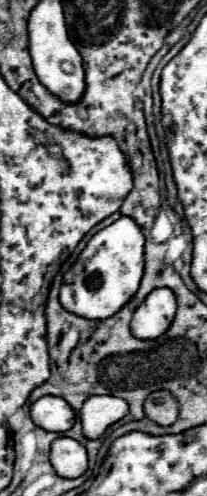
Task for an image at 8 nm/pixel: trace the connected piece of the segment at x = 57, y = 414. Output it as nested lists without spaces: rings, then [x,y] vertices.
[[[40,397],[32,407],[30,407],[32,421],[52,433],[64,433],[72,429],[76,415],[74,409],[62,399],[62,397]]]

